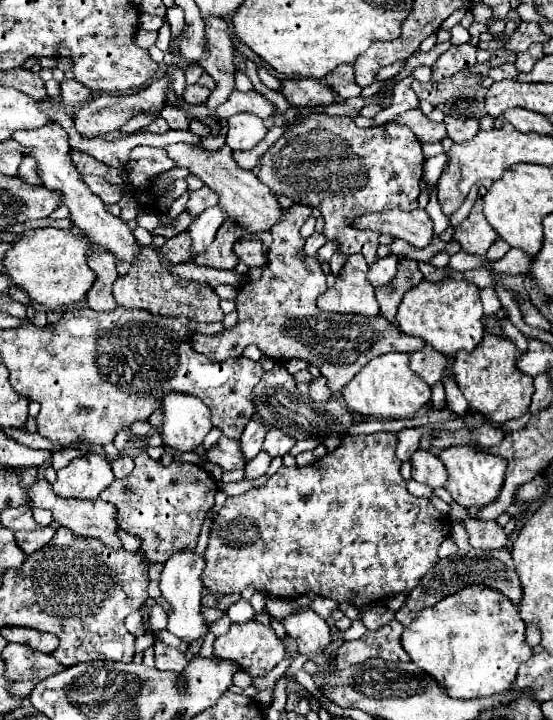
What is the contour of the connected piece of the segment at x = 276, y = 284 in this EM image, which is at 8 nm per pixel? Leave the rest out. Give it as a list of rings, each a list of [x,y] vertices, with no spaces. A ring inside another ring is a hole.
[[[292,205],[284,211],[280,225],[272,227],[272,245],[268,251],[268,263],[258,281],[242,285],[236,299],[238,325],[224,329],[216,335],[192,335],[192,349],[206,355],[208,359],[226,361],[228,357],[242,357],[248,345],[256,345],[262,355],[276,361],[300,359],[316,365],[328,381],[332,393],[340,393],[342,387],[372,359],[384,353],[400,351],[412,353],[424,347],[420,337],[402,333],[398,327],[388,323],[384,317],[360,317],[360,315],[336,315],[322,313],[316,307],[316,299],[327,289],[326,275],[314,257],[304,253],[304,239],[300,237],[302,223],[310,217],[310,207]]]

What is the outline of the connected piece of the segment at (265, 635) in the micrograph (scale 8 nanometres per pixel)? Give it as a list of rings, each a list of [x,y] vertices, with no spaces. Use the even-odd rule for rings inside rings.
[[[246,621],[232,623],[230,631],[220,641],[214,641],[214,655],[240,661],[250,675],[264,675],[284,659],[286,647],[272,627]]]

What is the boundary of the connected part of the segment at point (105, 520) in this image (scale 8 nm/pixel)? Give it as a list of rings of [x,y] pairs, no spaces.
[[[44,479],[36,481],[36,485],[32,485],[30,499],[34,501],[34,507],[50,509],[54,513],[54,521],[58,521],[62,527],[68,527],[70,531],[74,531],[74,535],[100,539],[108,549],[120,549],[122,547],[122,541],[118,539],[116,507],[112,503],[106,503],[106,501],[100,501],[100,499],[96,499],[96,501],[68,501],[68,499],[62,499],[60,495],[56,495],[52,491],[52,485]]]

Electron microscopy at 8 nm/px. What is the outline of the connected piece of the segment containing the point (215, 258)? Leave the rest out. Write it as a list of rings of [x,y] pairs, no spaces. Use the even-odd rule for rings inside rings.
[[[224,221],[224,225],[218,229],[212,245],[208,249],[194,257],[192,261],[202,267],[214,267],[214,269],[234,269],[236,267],[236,255],[232,253],[232,243],[240,237],[252,237],[250,233],[244,233],[244,229],[232,225],[232,221]]]

